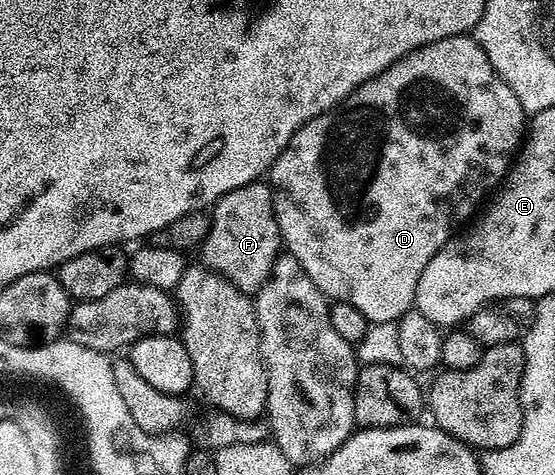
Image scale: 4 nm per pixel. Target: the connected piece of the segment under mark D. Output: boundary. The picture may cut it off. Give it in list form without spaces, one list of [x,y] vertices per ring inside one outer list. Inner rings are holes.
[[[472,34],[443,37],[443,41],[423,45],[395,61],[395,65],[391,65],[383,73],[367,80],[363,86],[357,87],[353,94],[338,103],[332,111],[307,121],[307,125],[300,127],[295,137],[291,137],[283,153],[279,153],[279,157],[267,172],[267,182],[273,189],[273,208],[281,230],[284,250],[303,265],[307,277],[315,281],[326,299],[355,305],[355,309],[359,309],[359,313],[363,313],[363,317],[367,317],[370,324],[396,323],[414,306],[415,285],[419,285],[419,277],[423,277],[427,261],[431,261],[431,257],[439,253],[447,240],[454,238],[453,226],[464,219],[472,220],[478,208],[486,202],[485,194],[489,190],[492,192],[509,174],[510,166],[526,135],[527,113],[523,105],[519,105],[519,97],[515,97],[503,77],[495,73],[491,61],[487,61],[487,53],[483,53]]]

